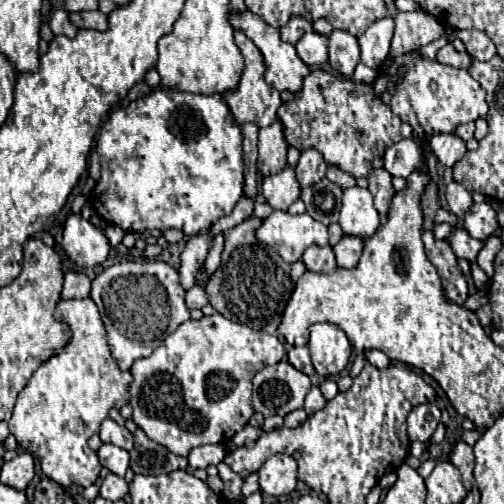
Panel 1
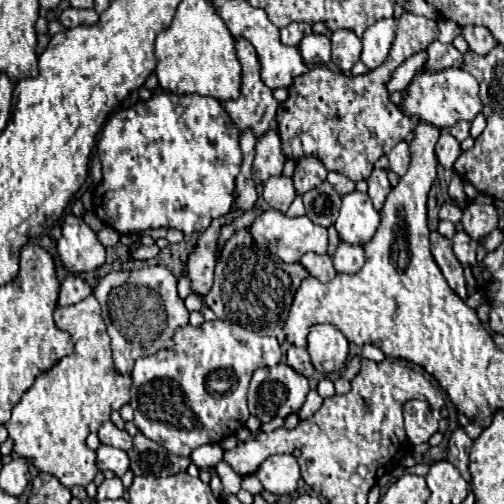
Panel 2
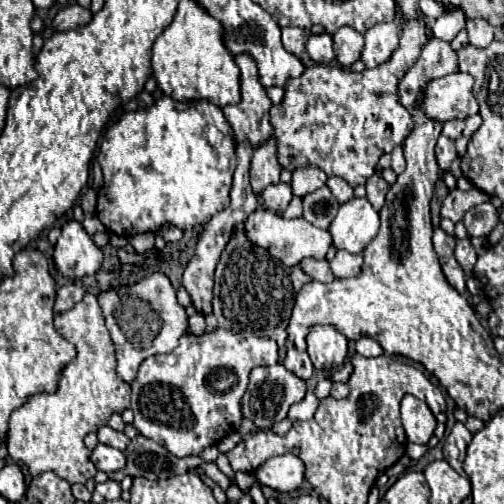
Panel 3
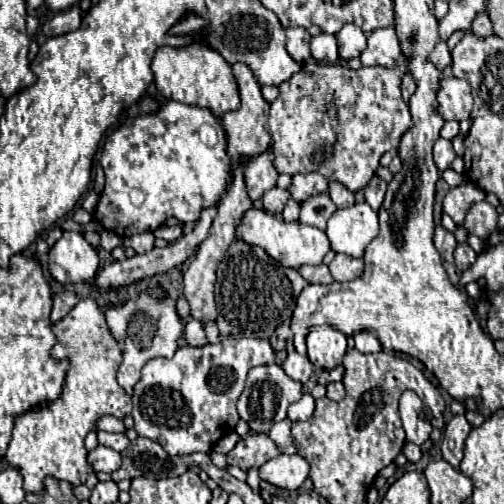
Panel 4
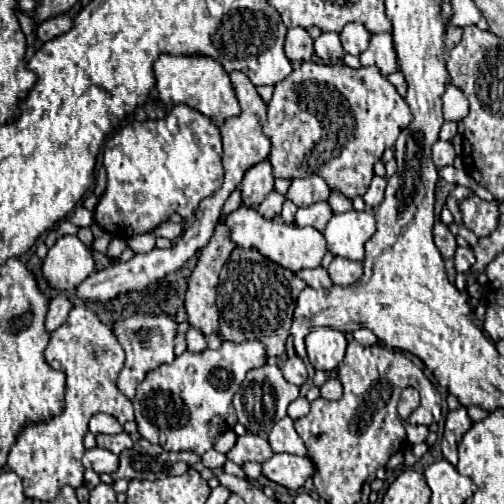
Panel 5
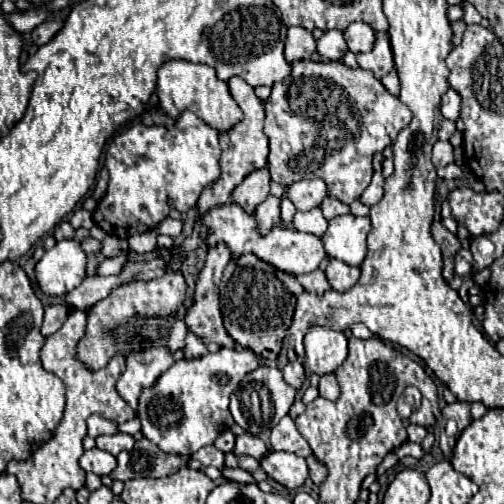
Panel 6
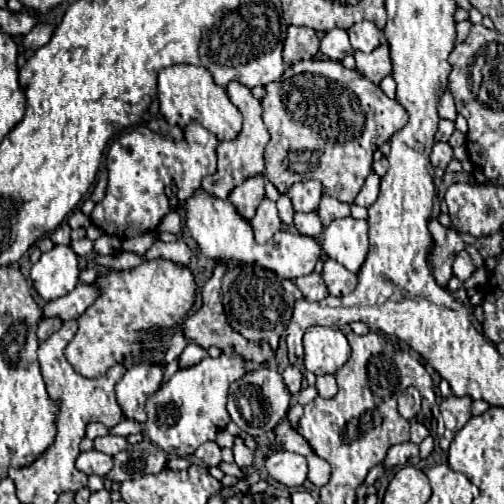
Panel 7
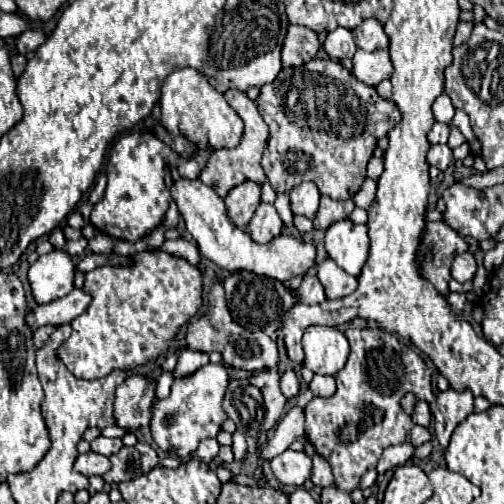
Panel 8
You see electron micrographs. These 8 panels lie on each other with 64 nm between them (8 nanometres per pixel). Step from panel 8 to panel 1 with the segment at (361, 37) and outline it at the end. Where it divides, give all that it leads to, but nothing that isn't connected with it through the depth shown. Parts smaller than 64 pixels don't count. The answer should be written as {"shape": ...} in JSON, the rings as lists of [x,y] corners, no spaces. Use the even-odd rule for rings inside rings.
{"shape":[[[334,30],[330,34],[330,64],[342,76],[352,76],[360,62],[360,46],[356,36],[346,30]]]}

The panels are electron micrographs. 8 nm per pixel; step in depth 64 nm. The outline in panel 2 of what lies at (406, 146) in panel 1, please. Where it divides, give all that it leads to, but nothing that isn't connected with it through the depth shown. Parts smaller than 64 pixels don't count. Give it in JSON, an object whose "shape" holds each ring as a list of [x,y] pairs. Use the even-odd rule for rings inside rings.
{"shape":[[[406,142],[396,144],[392,148],[392,152],[388,154],[388,158],[390,158],[390,170],[396,172],[398,176],[404,176],[404,172],[408,170],[408,160],[410,160],[410,156],[408,156],[408,144]]]}

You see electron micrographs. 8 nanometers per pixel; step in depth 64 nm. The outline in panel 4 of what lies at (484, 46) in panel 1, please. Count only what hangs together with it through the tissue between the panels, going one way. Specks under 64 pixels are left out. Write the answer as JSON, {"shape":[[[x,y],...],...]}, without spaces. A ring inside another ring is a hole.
{"shape":[[[480,14],[480,16],[472,22],[472,32],[476,32],[478,36],[490,36],[490,34],[494,34],[494,32],[492,32],[492,22],[488,20],[486,14]]]}

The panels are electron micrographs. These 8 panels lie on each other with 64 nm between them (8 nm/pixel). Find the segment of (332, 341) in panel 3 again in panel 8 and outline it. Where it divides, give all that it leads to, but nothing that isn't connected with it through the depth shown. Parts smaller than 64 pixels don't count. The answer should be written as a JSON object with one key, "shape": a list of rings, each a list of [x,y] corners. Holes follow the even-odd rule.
{"shape":[[[308,326],[302,336],[302,348],[306,354],[304,364],[314,374],[334,376],[344,368],[350,354],[346,336],[338,328],[328,326]]]}

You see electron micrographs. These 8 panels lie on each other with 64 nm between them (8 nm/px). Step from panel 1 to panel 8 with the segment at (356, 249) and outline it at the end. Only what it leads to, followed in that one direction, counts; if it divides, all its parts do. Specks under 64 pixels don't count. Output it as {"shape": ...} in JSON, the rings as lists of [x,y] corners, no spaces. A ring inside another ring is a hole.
{"shape":[[[326,258],[320,266],[318,266],[318,280],[324,286],[326,298],[336,300],[336,298],[344,298],[348,294],[352,294],[358,288],[358,280],[350,274],[346,274],[334,260]]]}

